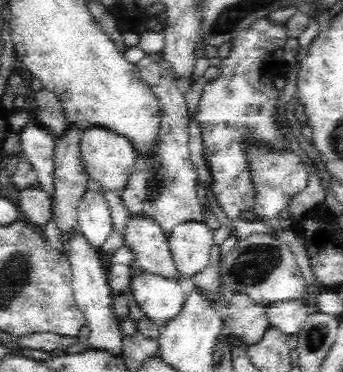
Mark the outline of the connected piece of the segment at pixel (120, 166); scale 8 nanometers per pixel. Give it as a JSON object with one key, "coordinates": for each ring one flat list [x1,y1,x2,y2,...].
{"coordinates":[[92,125,90,129,82,131,82,141,80,141,80,155,82,155,82,165,86,175,100,185,104,191,124,191,130,175,134,173,134,167,138,163,138,155,132,149,132,143,126,137,120,137,112,131,100,129,98,125]]}

